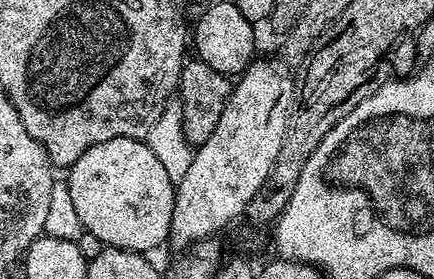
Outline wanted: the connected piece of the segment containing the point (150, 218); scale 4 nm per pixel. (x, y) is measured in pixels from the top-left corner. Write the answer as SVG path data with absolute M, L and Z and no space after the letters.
M136 137L108 139L108 143L98 143L84 151L74 165L69 166L70 178L65 185L72 191L72 203L80 214L83 230L102 241L111 249L127 249L133 253L149 254L157 245L166 245L172 227L172 209L176 183L168 179L160 159L152 155L145 140Z

